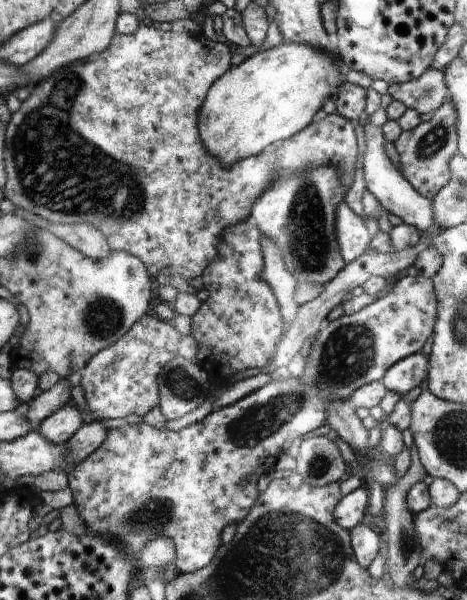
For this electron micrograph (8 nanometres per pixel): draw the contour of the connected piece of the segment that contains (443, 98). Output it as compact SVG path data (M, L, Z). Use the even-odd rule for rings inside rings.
M436 69L428 70L417 80L389 85L388 94L419 114L436 112L450 99L447 79L442 71Z

